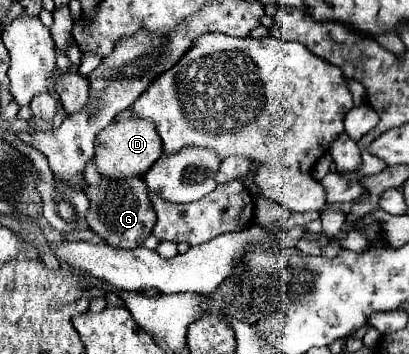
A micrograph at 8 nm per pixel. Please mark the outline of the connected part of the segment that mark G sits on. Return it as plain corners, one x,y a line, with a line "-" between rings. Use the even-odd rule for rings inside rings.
102,178
98,186
88,184
84,192
90,200
86,222
90,230
96,232
112,248
138,248
152,234
152,228
156,224
156,212
150,204
148,190
142,178

